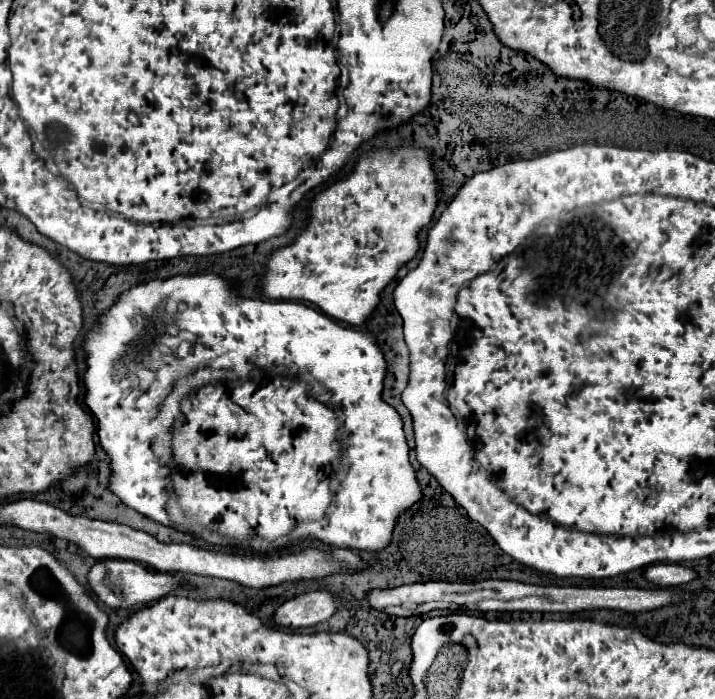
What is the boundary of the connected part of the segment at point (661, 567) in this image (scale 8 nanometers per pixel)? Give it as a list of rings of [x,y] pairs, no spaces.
[[[654,564],[654,566],[646,568],[644,576],[658,586],[670,588],[670,586],[680,586],[680,584],[692,582],[698,576],[698,572],[684,564]]]

